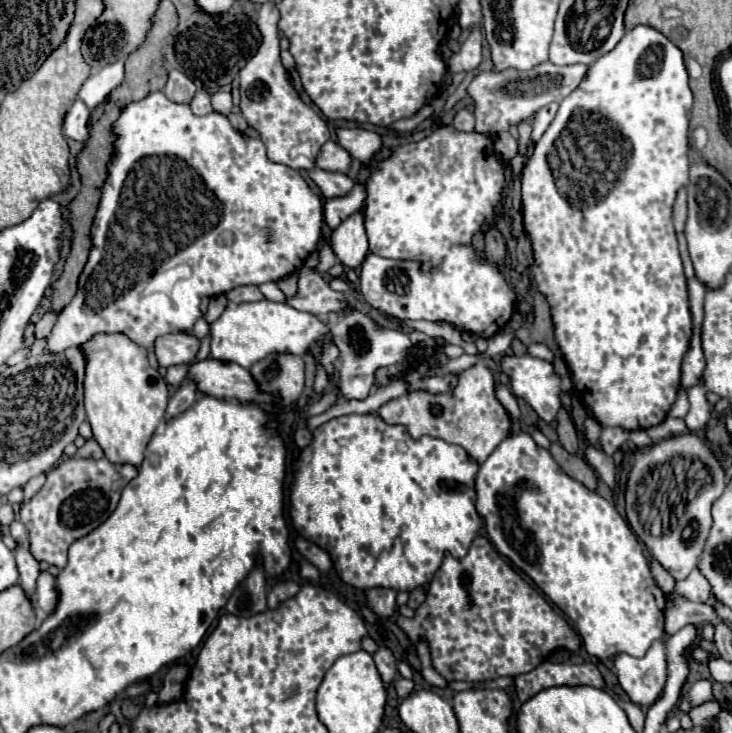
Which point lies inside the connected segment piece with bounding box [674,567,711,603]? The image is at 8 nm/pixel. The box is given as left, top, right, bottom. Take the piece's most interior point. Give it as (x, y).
(696, 587)

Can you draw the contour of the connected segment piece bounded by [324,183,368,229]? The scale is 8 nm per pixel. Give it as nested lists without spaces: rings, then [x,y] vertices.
[[[356,183],[354,189],[346,197],[328,199],[324,203],[324,221],[326,221],[326,225],[330,229],[336,229],[346,217],[350,217],[354,211],[362,209],[366,197],[368,197],[366,185],[364,183]]]

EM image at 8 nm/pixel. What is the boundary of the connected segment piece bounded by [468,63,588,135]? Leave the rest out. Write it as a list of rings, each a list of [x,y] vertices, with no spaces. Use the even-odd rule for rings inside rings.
[[[542,63],[530,71],[516,71],[506,69],[502,73],[480,73],[474,77],[474,81],[468,87],[470,97],[474,99],[474,115],[476,115],[476,133],[490,133],[496,135],[498,131],[508,131],[510,125],[516,125],[518,121],[530,119],[540,107],[562,101],[568,97],[584,79],[588,73],[588,65],[576,63],[568,67],[558,67],[554,63]]]

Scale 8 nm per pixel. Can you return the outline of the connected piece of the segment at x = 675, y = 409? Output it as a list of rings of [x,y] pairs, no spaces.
[[[680,387],[678,397],[676,397],[676,401],[674,401],[674,405],[672,405],[672,409],[670,409],[670,413],[668,413],[668,415],[670,415],[670,417],[686,417],[688,409],[690,409],[690,403],[688,403],[686,391]]]

